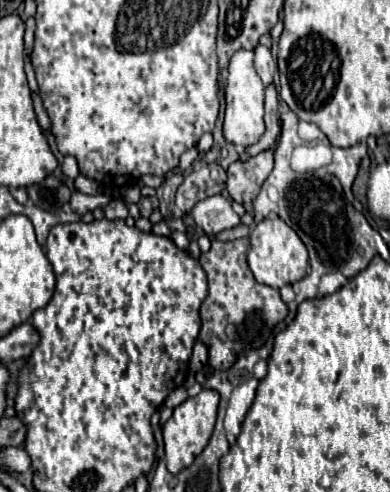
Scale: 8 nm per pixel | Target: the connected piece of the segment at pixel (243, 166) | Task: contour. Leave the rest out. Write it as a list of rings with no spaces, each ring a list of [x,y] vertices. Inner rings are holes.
[[[272,149],[256,155],[248,163],[232,163],[228,169],[226,189],[230,197],[238,203],[250,203],[258,195],[266,175],[272,171]]]

